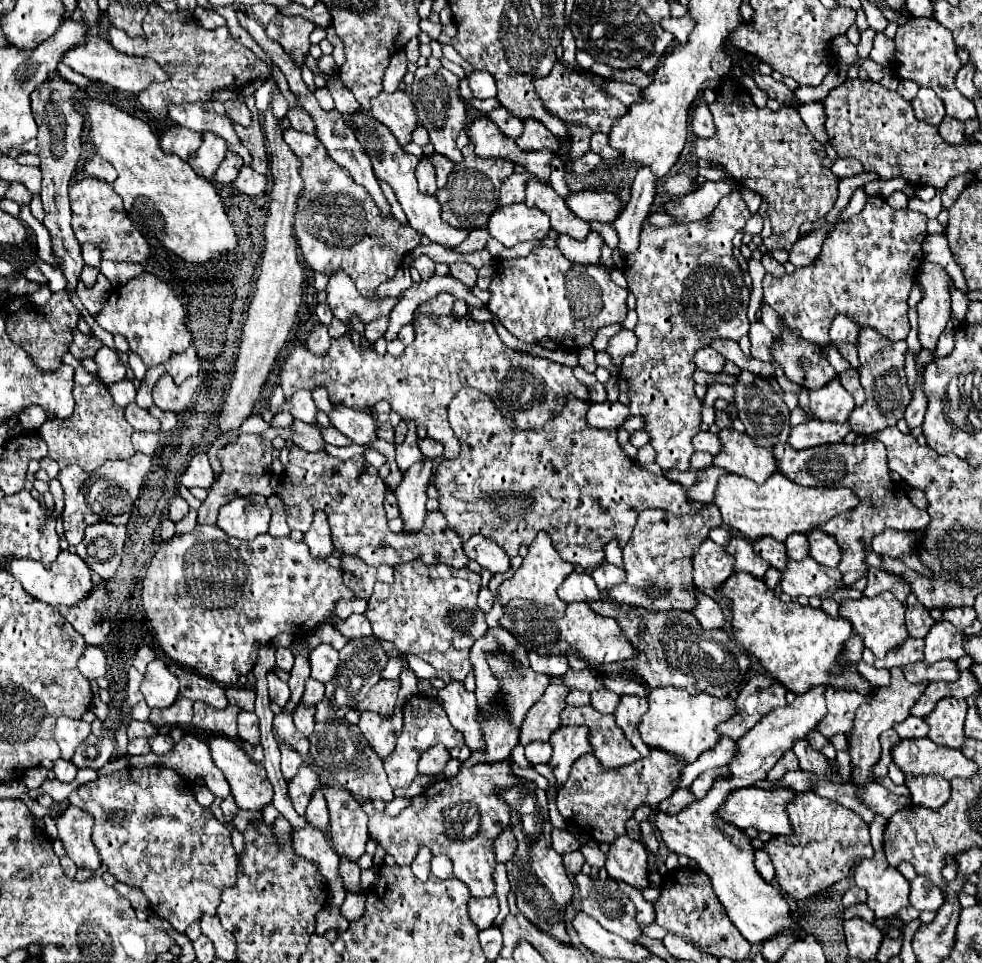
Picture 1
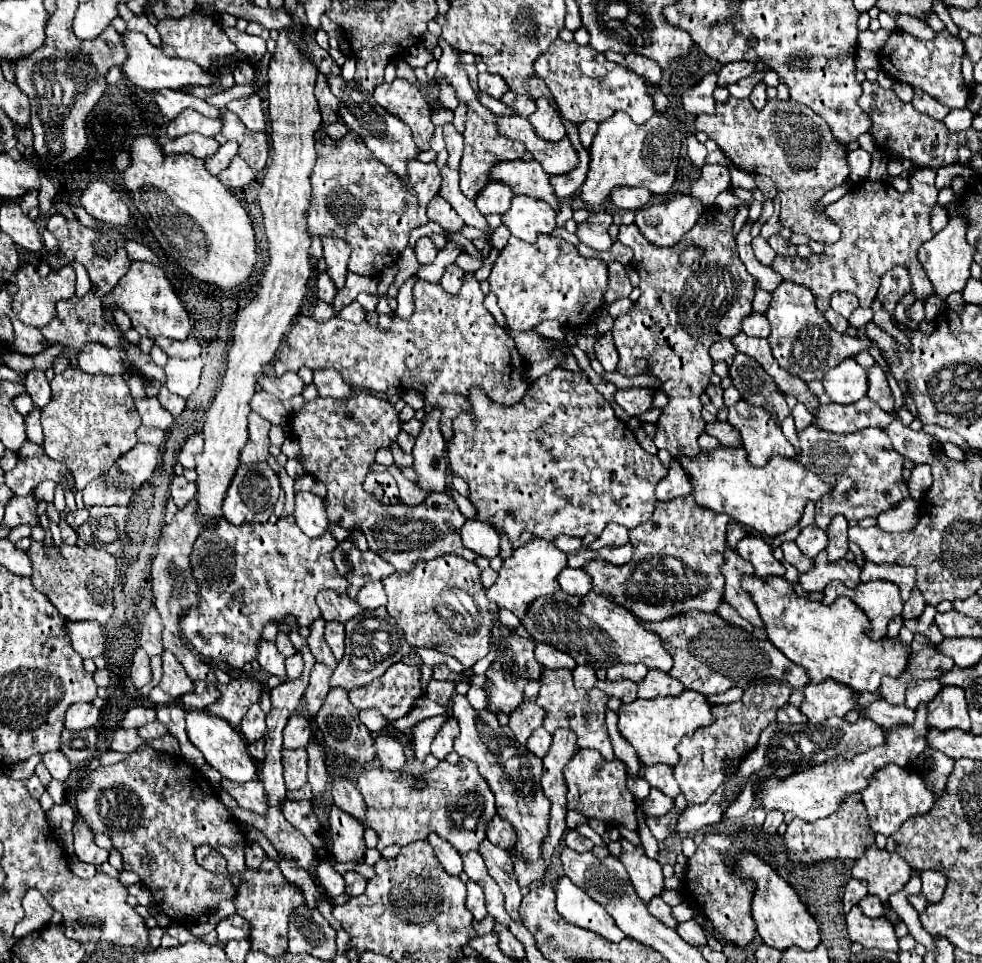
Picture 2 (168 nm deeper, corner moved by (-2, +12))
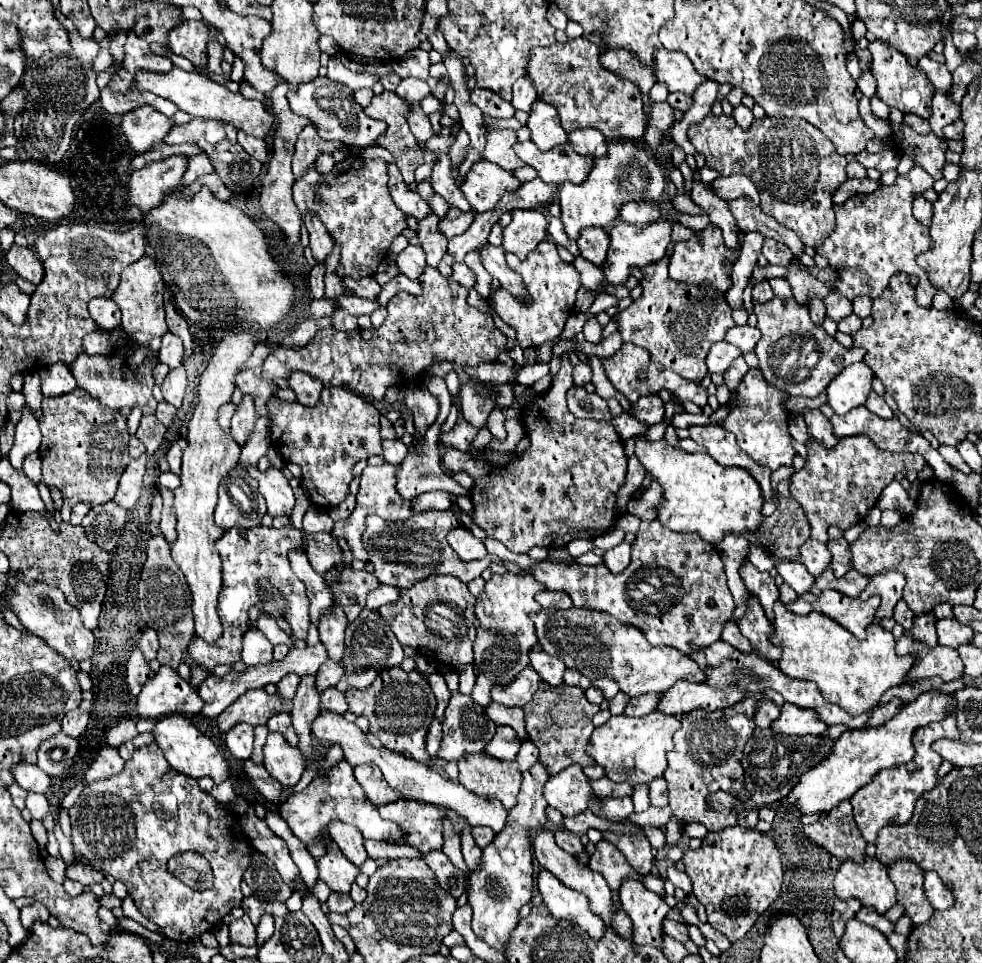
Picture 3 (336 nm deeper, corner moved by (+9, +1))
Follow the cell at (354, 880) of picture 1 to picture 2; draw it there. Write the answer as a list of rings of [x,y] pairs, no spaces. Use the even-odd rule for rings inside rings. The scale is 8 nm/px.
[[[347,871],[347,873],[343,875],[343,879],[345,879],[345,883],[347,883],[345,893],[349,893],[351,897],[355,897],[355,895],[363,893],[367,879],[365,879],[365,877],[361,877],[361,873],[357,873],[357,871]]]

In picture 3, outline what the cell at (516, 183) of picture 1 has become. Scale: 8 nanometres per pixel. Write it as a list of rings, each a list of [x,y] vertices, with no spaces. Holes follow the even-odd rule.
[[[448,208],[446,216],[438,222],[438,230],[440,230],[442,236],[446,236],[450,240],[452,236],[458,236],[458,234],[466,232],[468,224],[472,224],[474,216],[476,216],[476,212],[472,216],[460,216],[460,212],[456,212],[454,208]]]

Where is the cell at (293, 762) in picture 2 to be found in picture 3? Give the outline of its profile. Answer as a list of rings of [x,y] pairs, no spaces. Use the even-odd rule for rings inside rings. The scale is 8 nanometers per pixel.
[[[268,732],[264,746],[264,768],[270,776],[274,776],[282,786],[294,786],[306,766],[306,758],[300,748],[290,746],[280,732]]]

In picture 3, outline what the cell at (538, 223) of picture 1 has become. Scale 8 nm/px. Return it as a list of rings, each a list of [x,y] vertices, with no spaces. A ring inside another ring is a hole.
[[[514,210],[512,222],[504,228],[504,248],[524,260],[546,236],[548,220],[538,210]]]

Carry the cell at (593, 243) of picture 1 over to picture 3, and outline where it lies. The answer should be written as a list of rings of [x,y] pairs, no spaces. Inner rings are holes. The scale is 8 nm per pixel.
[[[584,228],[584,232],[580,234],[578,246],[582,250],[582,258],[586,258],[588,262],[600,266],[604,264],[606,256],[608,256],[608,234],[604,232],[604,228]]]

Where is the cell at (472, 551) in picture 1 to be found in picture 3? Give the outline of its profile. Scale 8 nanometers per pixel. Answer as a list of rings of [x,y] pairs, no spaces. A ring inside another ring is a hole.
[[[458,526],[456,530],[450,530],[446,538],[448,538],[448,544],[452,546],[452,550],[466,562],[480,560],[480,558],[484,558],[488,554],[484,544],[478,538],[474,538],[470,534],[470,530],[466,530],[462,526]]]

